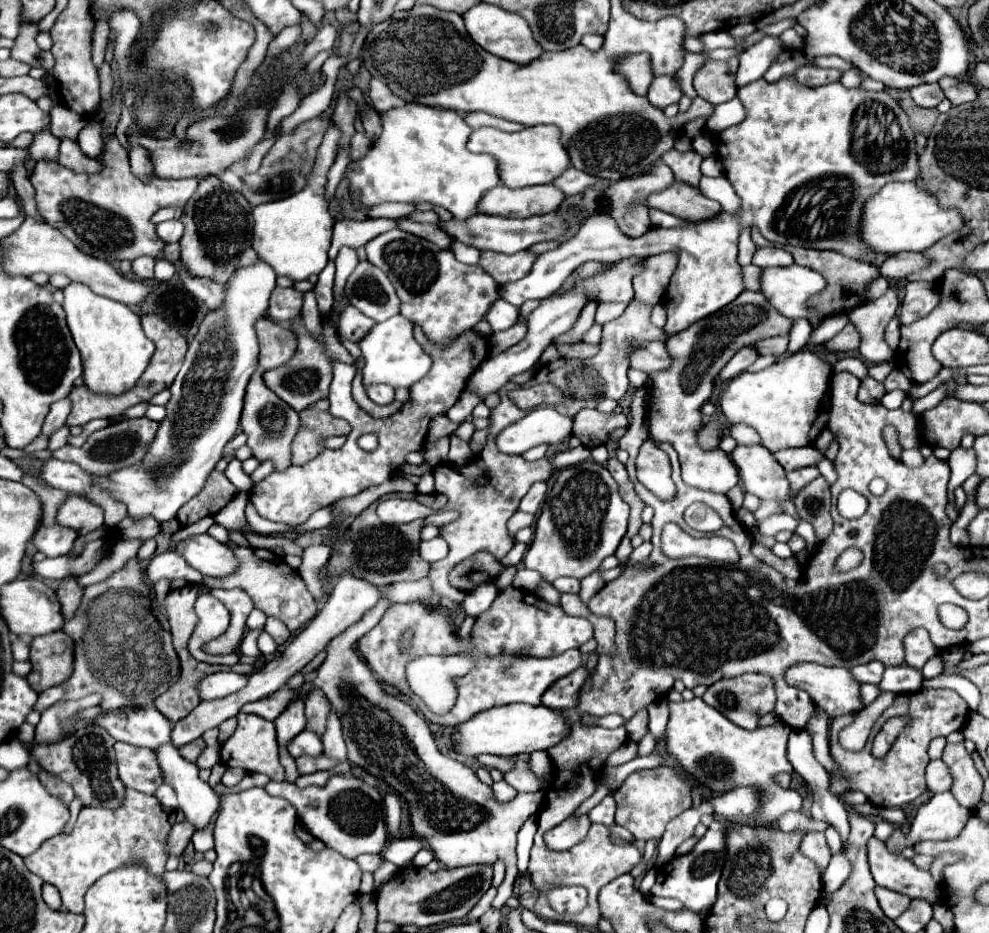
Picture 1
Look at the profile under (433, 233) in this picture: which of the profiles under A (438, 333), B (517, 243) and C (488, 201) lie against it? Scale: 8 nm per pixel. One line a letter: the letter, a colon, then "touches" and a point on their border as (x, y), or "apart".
A: touches (425, 239)
B: touches (445, 232)
C: apart

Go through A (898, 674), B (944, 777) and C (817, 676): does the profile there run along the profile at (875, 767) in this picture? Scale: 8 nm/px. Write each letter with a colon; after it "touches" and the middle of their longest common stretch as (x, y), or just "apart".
A: touches (910, 692)
B: touches (925, 774)
C: touches (841, 715)

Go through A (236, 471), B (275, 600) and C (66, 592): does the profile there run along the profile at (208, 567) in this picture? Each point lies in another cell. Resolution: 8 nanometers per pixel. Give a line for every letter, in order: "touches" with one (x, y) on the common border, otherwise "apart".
A: apart
B: touches (231, 572)
C: apart

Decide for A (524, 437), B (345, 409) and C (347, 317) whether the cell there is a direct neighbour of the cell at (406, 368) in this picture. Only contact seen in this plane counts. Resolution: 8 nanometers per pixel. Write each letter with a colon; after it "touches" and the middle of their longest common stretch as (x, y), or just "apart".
A: apart
B: touches (424, 352)
C: touches (366, 333)

